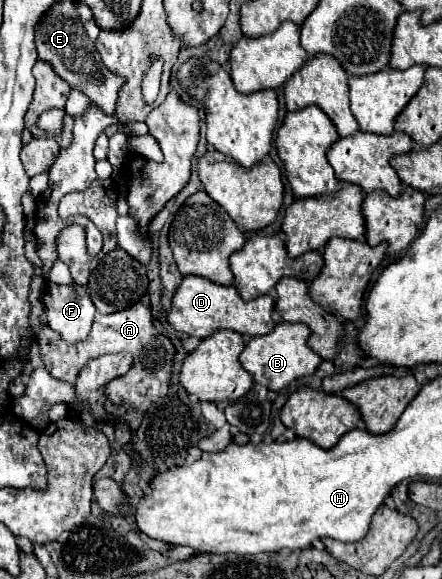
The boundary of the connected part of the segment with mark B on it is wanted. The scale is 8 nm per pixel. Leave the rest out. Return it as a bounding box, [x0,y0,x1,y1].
[238,322,322,390]

